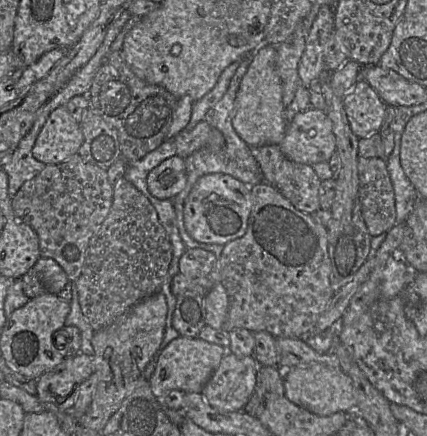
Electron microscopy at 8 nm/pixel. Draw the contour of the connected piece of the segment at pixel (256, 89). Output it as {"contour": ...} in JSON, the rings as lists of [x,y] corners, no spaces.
{"contour":[[[261,44],[243,76],[235,98],[232,126],[250,147],[279,145],[286,132],[286,107],[282,101],[282,84],[276,68],[275,46]]]}

